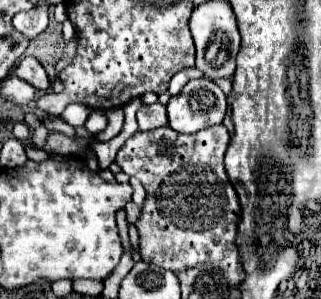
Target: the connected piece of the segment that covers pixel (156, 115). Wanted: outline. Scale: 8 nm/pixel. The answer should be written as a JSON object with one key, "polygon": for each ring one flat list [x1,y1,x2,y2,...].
{"polygon":[[160,102,156,104,150,104,150,106,142,106,136,114,138,118,138,126,142,132,146,130,154,130,154,128,160,128,160,126,166,126,168,124,168,118,166,118,166,106,162,106]]}

